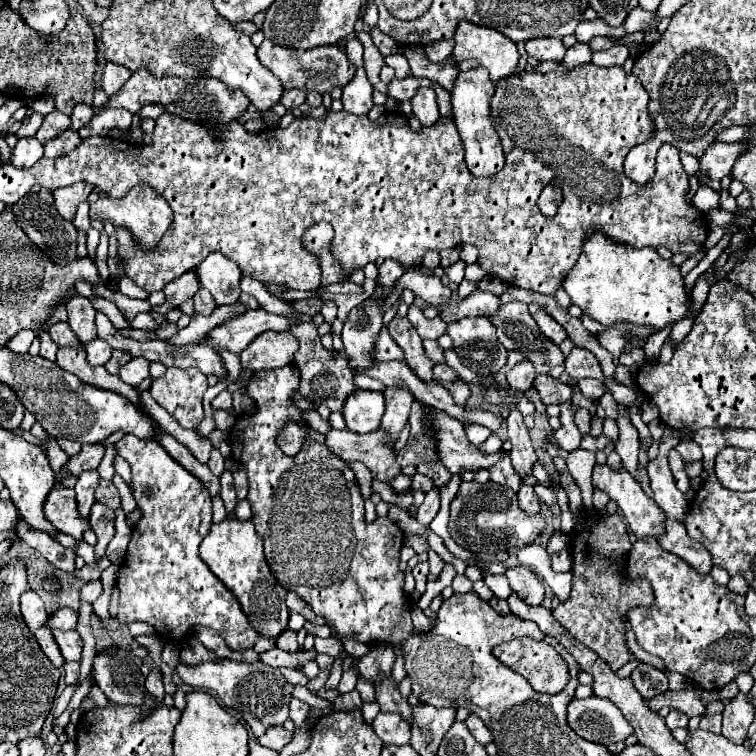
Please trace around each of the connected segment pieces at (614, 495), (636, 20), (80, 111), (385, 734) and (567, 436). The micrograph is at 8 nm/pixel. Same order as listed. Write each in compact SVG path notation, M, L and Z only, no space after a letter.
M604 463L604 465L594 465L592 481L594 481L596 487L604 489L610 499L616 499L618 507L622 509L622 513L624 513L624 517L626 517L626 523L628 523L630 531L632 531L638 539L640 539L640 537L648 537L648 535L654 535L654 537L664 535L664 521L666 521L664 511L660 511L660 507L656 507L654 499L648 497L648 495L642 491L642 487L636 483L636 479L634 479L626 469L612 471L606 463Z
M642 7L632 9L632 11L628 13L628 19L624 21L626 33L630 35L630 33L636 33L636 31L644 31L644 29L654 21L654 15L656 15L656 13L648 13L648 11L644 11Z
M84 103L76 105L74 111L72 111L72 115L70 115L70 119L72 119L72 127L70 129L78 131L80 127L84 127L92 119L92 115L94 115L94 111L92 111L90 105L84 105Z
M378 713L372 729L384 745L406 745L410 741L410 725L398 713Z
M572 401L568 403L560 403L560 429L554 431L554 437L558 441L558 445L564 451L574 451L580 447L580 431L574 423L574 411L572 411Z

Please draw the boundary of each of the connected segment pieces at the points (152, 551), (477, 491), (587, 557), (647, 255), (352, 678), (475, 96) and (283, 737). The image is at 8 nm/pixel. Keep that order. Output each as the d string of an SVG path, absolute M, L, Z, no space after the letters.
M124 435L116 447L118 455L130 463L132 493L144 513L138 525L134 525L126 559L118 569L116 585L120 589L120 607L116 617L122 623L150 623L164 641L182 641L194 627L208 627L214 629L232 651L252 649L252 645L260 639L260 633L248 623L248 617L244 615L240 603L234 599L232 591L228 591L228 587L224 587L224 583L214 577L214 573L198 555L198 545L212 525L212 497L208 495L206 487L192 473L184 471L184 467L180 467L180 463L176 463L152 439L136 439L134 435Z
M462 481L458 495L450 503L450 521L448 529L452 539L464 547L476 553L478 557L498 553L504 549L524 547L530 545L536 535L544 529L544 519L540 515L528 517L520 511L516 493L508 487L500 487L492 481L488 483L476 483L476 481Z
M592 507L590 511L584 513L584 523L572 531L568 543L570 555L572 555L572 591L568 595L566 601L562 601L556 609L554 609L554 617L556 621L560 621L570 635L574 635L578 641L582 641L586 647L594 649L608 665L612 671L618 671L622 665L626 665L632 657L632 651L628 647L626 641L626 615L630 609L634 607L648 607L654 603L654 591L648 583L646 577L634 577L630 579L628 575L628 553L630 553L630 535L628 529L620 517L620 513L608 513L608 511L600 511L596 507Z
M602 231L586 233L582 253L564 277L562 287L570 295L572 303L576 303L602 325L632 321L638 325L650 325L654 331L660 331L690 311L690 301L684 293L684 279L678 265L662 259L650 247L636 249L610 241Z
M355 659L352 667L346 669L342 674L342 678L337 686L340 694L348 693L355 689L358 674L358 659Z
M476 67L458 73L450 95L452 95L452 119L464 141L468 169L478 177L496 175L504 167L504 153L498 133L490 123L490 99L494 95L494 83L490 81L488 71L484 67Z
M270 727L262 737L258 737L258 741L264 745L264 747L270 747L274 751L280 751L286 743L290 743L292 739L292 733L288 733L284 727Z

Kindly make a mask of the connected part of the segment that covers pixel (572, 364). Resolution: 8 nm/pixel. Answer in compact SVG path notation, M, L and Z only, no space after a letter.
M574 347L574 349L570 351L570 355L564 359L564 367L566 367L566 373L568 373L572 379L594 377L594 379L604 381L600 363L598 363L598 359L596 359L588 349Z

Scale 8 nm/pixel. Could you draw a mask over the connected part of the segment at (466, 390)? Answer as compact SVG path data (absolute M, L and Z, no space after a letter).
M456 381L456 383L442 383L454 397L454 403L460 405L460 407L466 407L470 395L472 395L472 389L470 385L466 385L464 381Z

